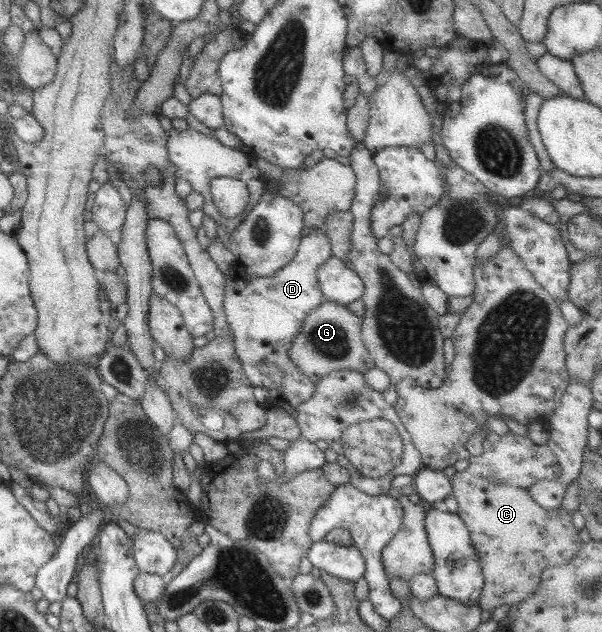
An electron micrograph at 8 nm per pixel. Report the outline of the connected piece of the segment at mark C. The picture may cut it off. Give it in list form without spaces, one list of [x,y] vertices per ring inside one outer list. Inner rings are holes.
[[[488,432],[482,443],[484,452],[471,455],[464,471],[451,476],[451,495],[457,501],[457,516],[462,519],[468,531],[472,546],[479,557],[483,586],[478,597],[478,607],[487,615],[499,605],[519,604],[538,590],[540,574],[546,567],[559,566],[574,558],[582,542],[578,529],[572,525],[571,513],[558,507],[546,510],[528,494],[528,488],[540,481],[549,481],[559,476],[561,468],[555,455],[546,444],[534,444],[528,437]]]

